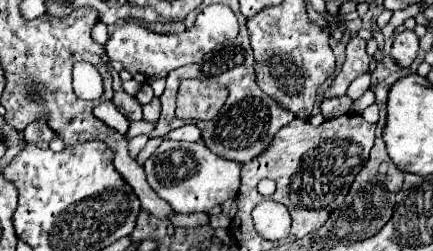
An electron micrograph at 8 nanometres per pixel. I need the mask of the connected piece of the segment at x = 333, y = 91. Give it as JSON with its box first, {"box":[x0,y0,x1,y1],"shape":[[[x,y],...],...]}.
{"box":[324,37,370,97],"shape":[[[352,37],[346,45],[346,61],[340,73],[334,77],[334,83],[324,91],[324,97],[342,97],[348,85],[370,67],[370,55],[366,52],[366,43],[360,37]]]}

